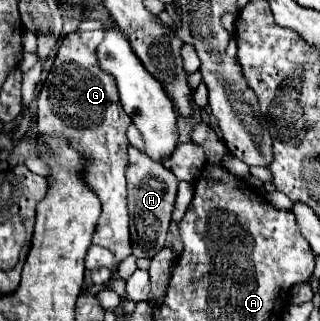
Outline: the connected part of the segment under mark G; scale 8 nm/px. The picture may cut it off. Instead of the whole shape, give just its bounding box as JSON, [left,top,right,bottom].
[38,30,132,264]

